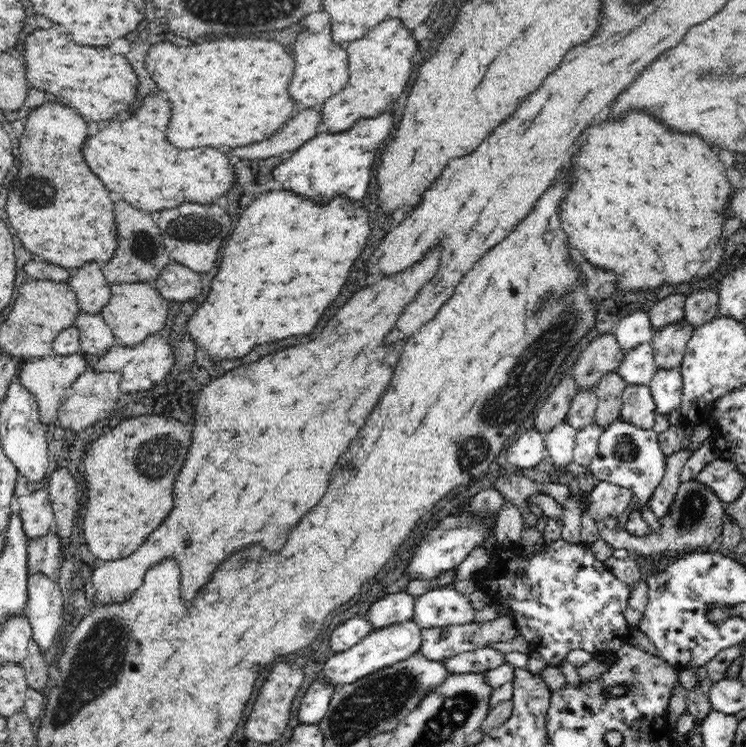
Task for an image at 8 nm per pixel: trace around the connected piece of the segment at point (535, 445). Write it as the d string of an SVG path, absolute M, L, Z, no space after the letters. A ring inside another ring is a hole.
M528 430L516 439L506 453L508 466L534 468L547 458L544 434L538 430Z

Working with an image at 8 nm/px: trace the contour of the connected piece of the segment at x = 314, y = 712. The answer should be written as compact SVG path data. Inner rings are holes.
M317 678L301 698L297 716L299 722L310 725L320 722L326 714L334 690L330 683L324 683L322 679Z

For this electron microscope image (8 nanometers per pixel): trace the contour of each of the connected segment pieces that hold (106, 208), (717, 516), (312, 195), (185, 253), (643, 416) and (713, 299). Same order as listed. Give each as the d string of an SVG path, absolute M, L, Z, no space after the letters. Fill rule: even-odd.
M49 101L32 109L20 137L20 166L24 168L5 204L10 226L22 246L65 269L79 269L94 260L106 262L118 246L114 202L102 182L86 168L82 156L86 136L90 136L86 120L68 104Z
M691 479L681 483L678 492L670 506L670 512L659 518L659 528L649 529L646 536L634 536L626 528L621 531L612 526L606 526L602 520L596 520L599 538L604 540L613 550L636 550L640 554L672 554L672 552L688 552L707 548L722 534L722 526L725 523L723 509L725 504L716 498L708 487L702 482Z
M386 112L378 118L358 119L352 128L339 133L320 133L287 155L290 160L282 160L280 166L274 170L274 176L278 182L284 184L287 191L316 202L328 202L334 196L360 200L370 188L376 156L382 150L384 142L390 138L392 130L394 116L392 112Z
M182 204L178 208L164 210L158 214L157 225L172 262L192 268L194 272L208 272L216 264L218 250L222 248L226 236L232 232L230 216L216 204Z
M627 385L623 392L620 420L637 428L653 429L657 413L648 386Z
M700 290L689 294L685 300L684 315L694 329L718 317L718 291Z

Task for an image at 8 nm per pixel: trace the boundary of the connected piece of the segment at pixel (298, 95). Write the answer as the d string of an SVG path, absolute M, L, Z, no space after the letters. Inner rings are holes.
M324 26L320 32L304 30L304 28L300 28L300 32L302 34L294 42L296 72L290 82L290 96L298 106L320 108L327 98L338 94L350 78L345 45L334 42L330 26Z

